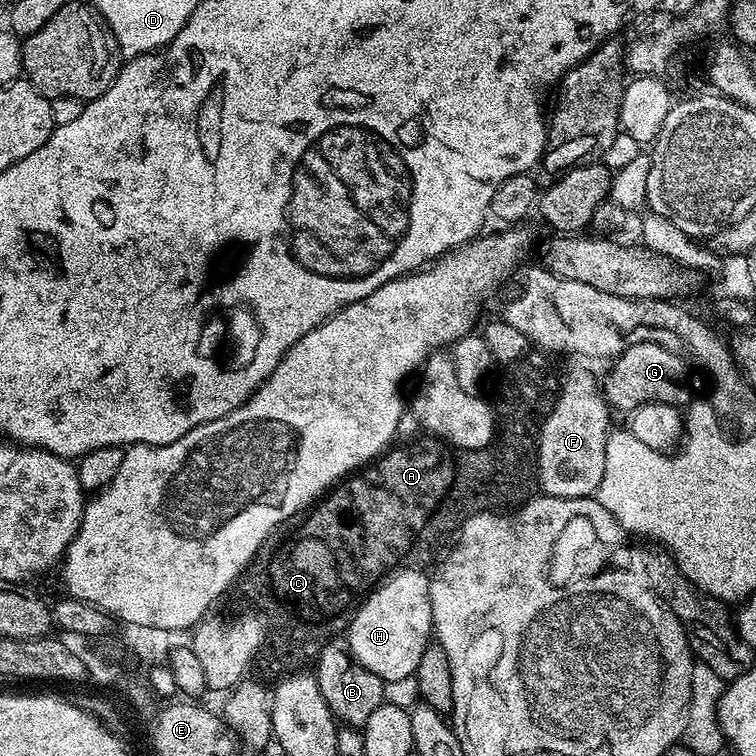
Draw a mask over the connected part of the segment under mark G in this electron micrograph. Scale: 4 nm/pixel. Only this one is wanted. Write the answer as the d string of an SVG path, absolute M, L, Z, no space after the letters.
M638 342L611 361L608 377L603 377L604 399L613 409L631 414L643 404L674 404L687 406L693 403L692 388L688 385L689 361L666 350L654 342Z

